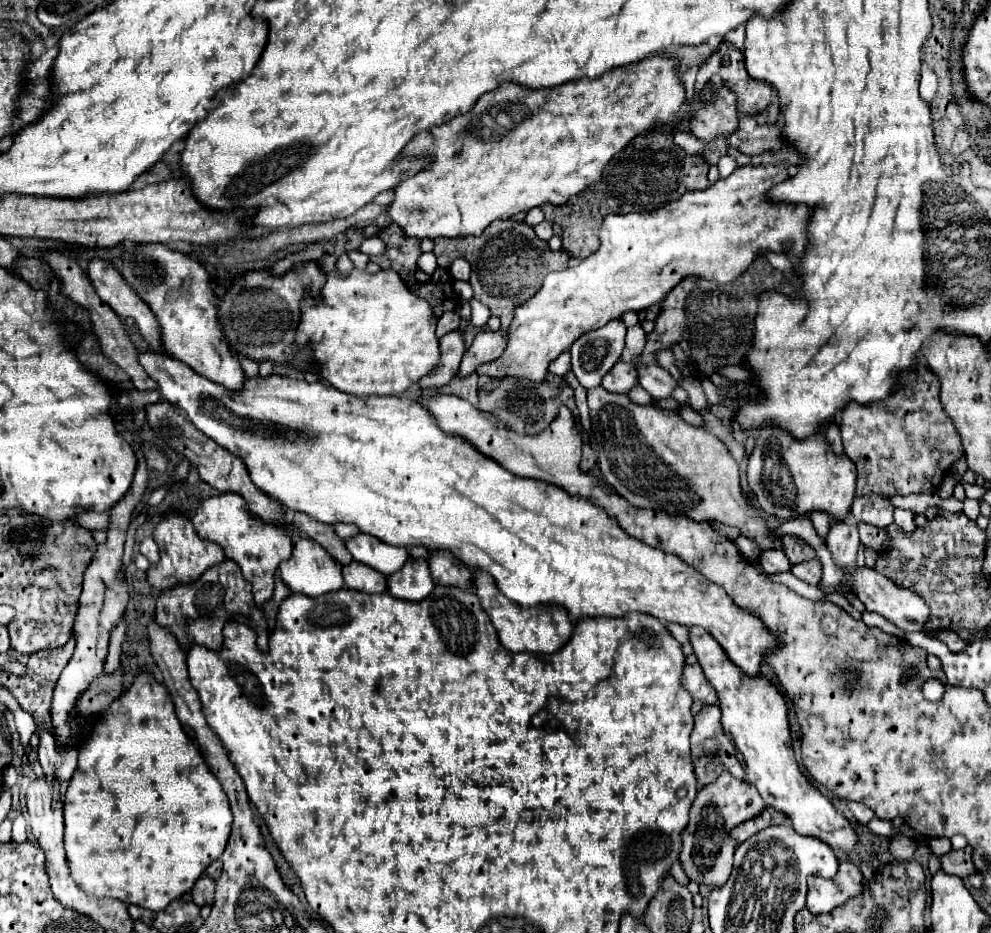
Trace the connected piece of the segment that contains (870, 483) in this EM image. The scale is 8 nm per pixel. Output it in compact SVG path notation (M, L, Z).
M917 364L917 380L913 384L897 384L893 394L881 402L859 404L849 402L841 412L841 436L845 454L857 466L857 496L895 496L895 494L913 494L913 492L935 492L945 478L947 470L963 454L961 438L957 436L955 424L949 420L941 400L939 400L939 378L931 372L929 366Z

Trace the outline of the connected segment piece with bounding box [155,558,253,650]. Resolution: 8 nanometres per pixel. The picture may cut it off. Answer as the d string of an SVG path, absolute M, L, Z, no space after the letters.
M225 558L219 566L207 568L195 582L163 590L157 596L155 620L161 626L171 628L171 632L179 640L179 646L185 650L191 648L191 644L203 644L209 650L219 650L223 642L223 626L229 620L229 612L233 618L233 612L239 612L239 604L251 600L251 584L243 578L241 568L237 568L237 562Z

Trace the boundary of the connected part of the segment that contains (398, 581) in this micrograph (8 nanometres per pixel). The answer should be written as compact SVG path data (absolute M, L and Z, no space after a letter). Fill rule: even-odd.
M409 558L401 570L387 576L391 596L403 600L423 600L425 594L433 590L433 580L429 576L429 566L425 558Z

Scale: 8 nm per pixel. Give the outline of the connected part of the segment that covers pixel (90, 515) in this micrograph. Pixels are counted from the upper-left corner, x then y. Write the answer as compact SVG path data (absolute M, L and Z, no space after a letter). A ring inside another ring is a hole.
M81 512L77 514L77 522L87 528L87 530L107 530L107 520L109 514L107 512Z

